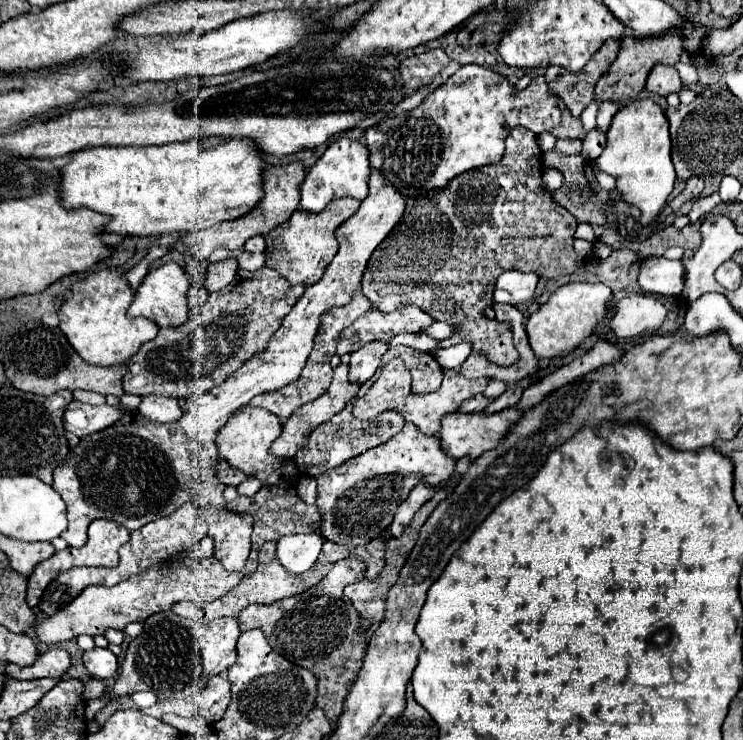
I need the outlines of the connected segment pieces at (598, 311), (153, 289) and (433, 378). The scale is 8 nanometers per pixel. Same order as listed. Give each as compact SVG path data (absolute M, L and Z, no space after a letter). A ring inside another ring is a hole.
M568 283L552 293L548 303L540 305L526 323L530 347L538 359L556 359L576 351L606 317L606 303L612 297L610 287L602 283Z
M168 261L156 269L152 269L140 287L136 289L136 297L128 307L130 317L148 317L158 327L178 327L188 319L188 275L180 265Z
M406 349L400 353L400 357L412 373L412 389L420 389L420 393L432 393L440 387L444 371L434 359L434 355Z

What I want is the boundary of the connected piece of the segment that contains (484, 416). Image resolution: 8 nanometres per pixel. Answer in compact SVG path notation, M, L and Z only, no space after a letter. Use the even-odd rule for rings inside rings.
M508 407L504 411L498 413L450 413L442 419L442 431L440 431L440 441L442 441L442 449L450 455L450 457L464 457L470 455L472 459L480 457L484 451L490 451L494 447L498 447L498 443L506 437L506 433L510 433L510 429L522 419L524 411L518 407Z

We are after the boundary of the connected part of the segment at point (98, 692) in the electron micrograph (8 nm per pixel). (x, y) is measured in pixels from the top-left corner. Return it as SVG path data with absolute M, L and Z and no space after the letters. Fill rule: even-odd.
M88 679L88 681L84 683L82 699L84 699L84 701L98 699L98 697L102 697L102 693L104 693L104 681L100 681L100 679Z

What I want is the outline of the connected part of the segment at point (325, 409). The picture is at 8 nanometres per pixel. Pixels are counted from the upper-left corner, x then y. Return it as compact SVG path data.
M340 363L336 369L334 369L334 381L330 383L328 391L322 393L318 399L302 405L298 411L294 411L294 415L290 415L290 419L284 423L284 429L282 429L282 435L272 443L270 447L270 453L276 455L276 457L294 457L296 451L306 443L306 439L310 437L310 433L324 421L332 419L338 411L342 411L342 407L358 395L358 389L360 389L360 383L350 383L348 381L348 371L350 367L346 363Z

